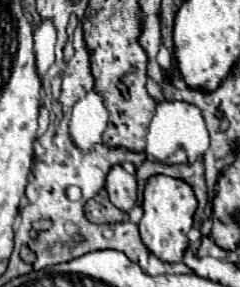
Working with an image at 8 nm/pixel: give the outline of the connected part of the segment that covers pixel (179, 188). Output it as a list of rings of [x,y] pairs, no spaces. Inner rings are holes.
[[[156,175],[148,181],[144,189],[144,217],[140,221],[140,237],[142,243],[148,247],[150,253],[154,253],[164,263],[180,263],[184,259],[184,251],[188,249],[188,231],[194,223],[196,213],[196,197],[188,183]]]

